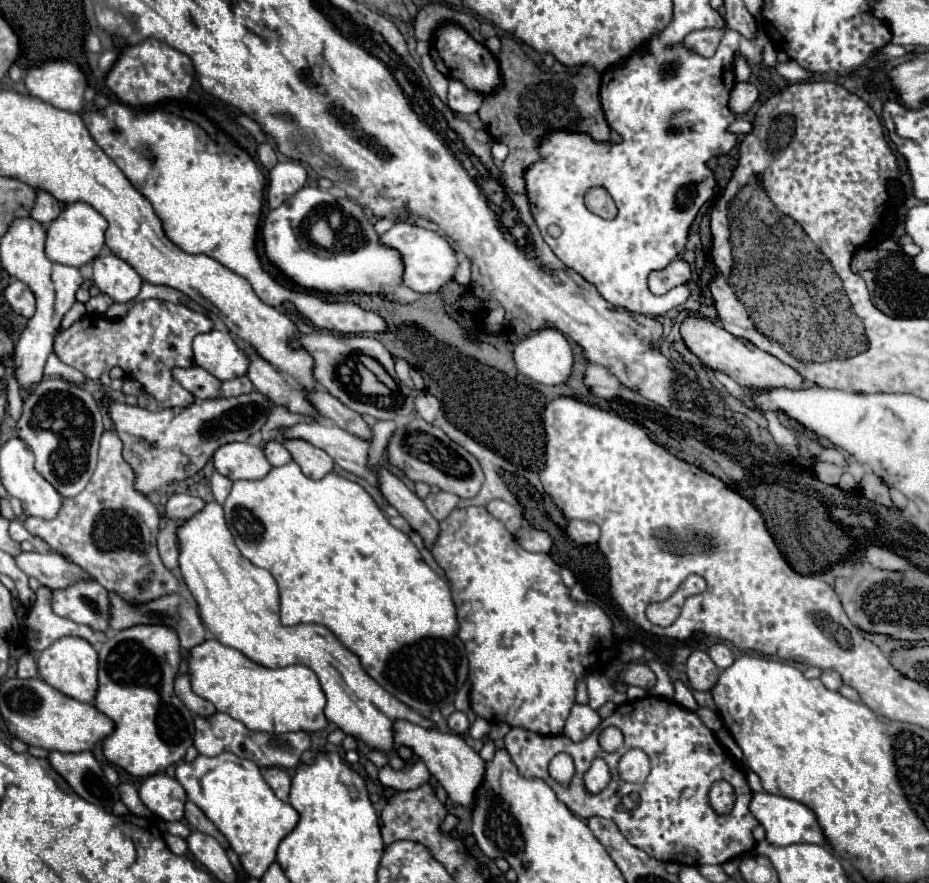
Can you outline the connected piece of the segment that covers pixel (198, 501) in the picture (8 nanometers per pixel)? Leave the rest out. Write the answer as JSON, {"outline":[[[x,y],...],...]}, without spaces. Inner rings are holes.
{"outline":[[[171,495],[165,505],[167,519],[187,519],[203,509],[203,499],[193,495]]]}

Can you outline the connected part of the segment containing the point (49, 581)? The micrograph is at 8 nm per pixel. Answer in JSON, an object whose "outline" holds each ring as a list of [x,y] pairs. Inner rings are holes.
{"outline":[[[21,553],[15,557],[19,569],[23,569],[29,577],[35,577],[41,585],[57,591],[67,589],[79,581],[93,581],[93,577],[83,571],[79,565],[71,563],[59,553]]]}

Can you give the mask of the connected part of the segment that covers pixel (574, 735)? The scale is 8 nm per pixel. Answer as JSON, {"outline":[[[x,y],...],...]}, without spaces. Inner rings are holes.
{"outline":[[[575,703],[573,709],[571,709],[571,715],[569,715],[567,723],[565,723],[565,735],[569,739],[573,739],[573,741],[581,741],[599,723],[601,723],[601,717],[597,715],[597,711],[593,711],[589,705]]]}

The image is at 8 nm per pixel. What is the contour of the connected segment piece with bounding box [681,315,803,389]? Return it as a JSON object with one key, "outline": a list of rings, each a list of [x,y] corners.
{"outline":[[[689,315],[681,323],[681,337],[687,345],[687,349],[699,357],[703,365],[709,369],[717,369],[727,373],[733,381],[737,381],[741,387],[757,387],[757,389],[769,389],[769,387],[789,387],[789,389],[801,389],[803,377],[789,365],[781,363],[771,353],[765,353],[757,349],[747,339],[739,339],[725,331],[721,325],[705,319]]]}

